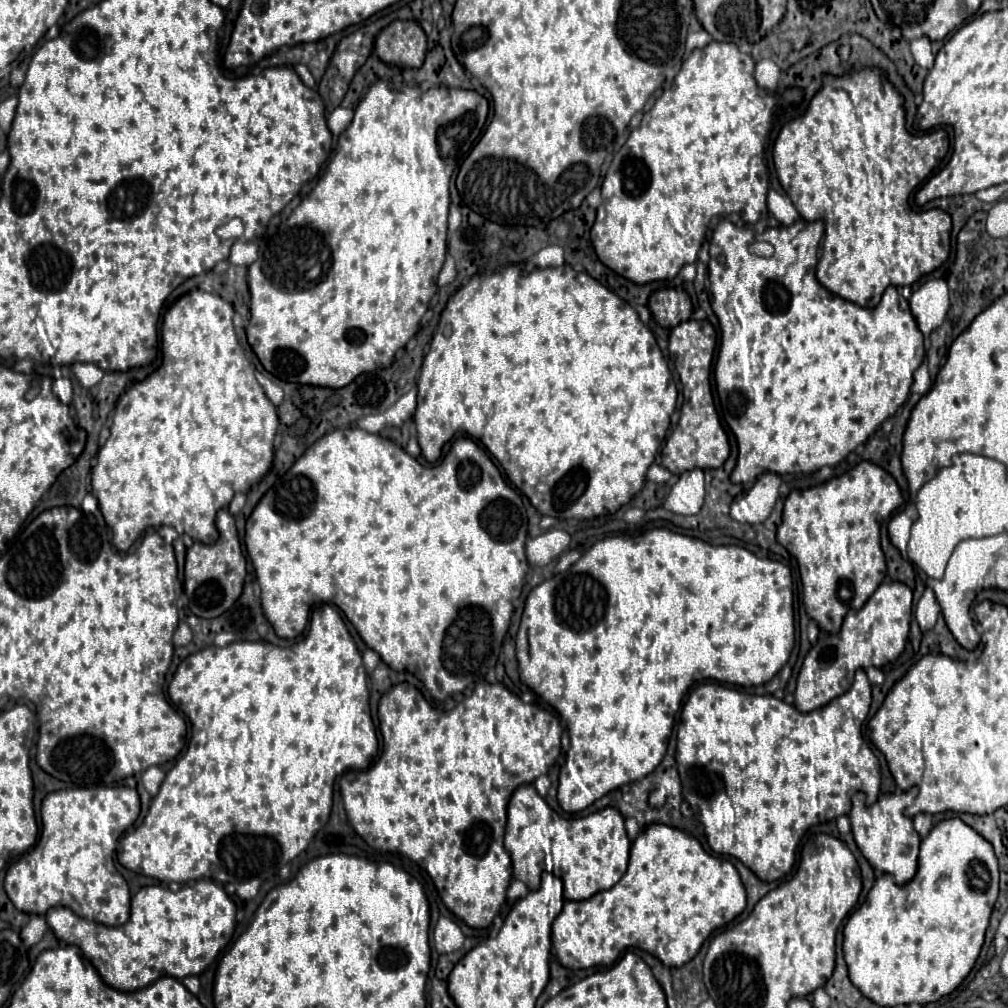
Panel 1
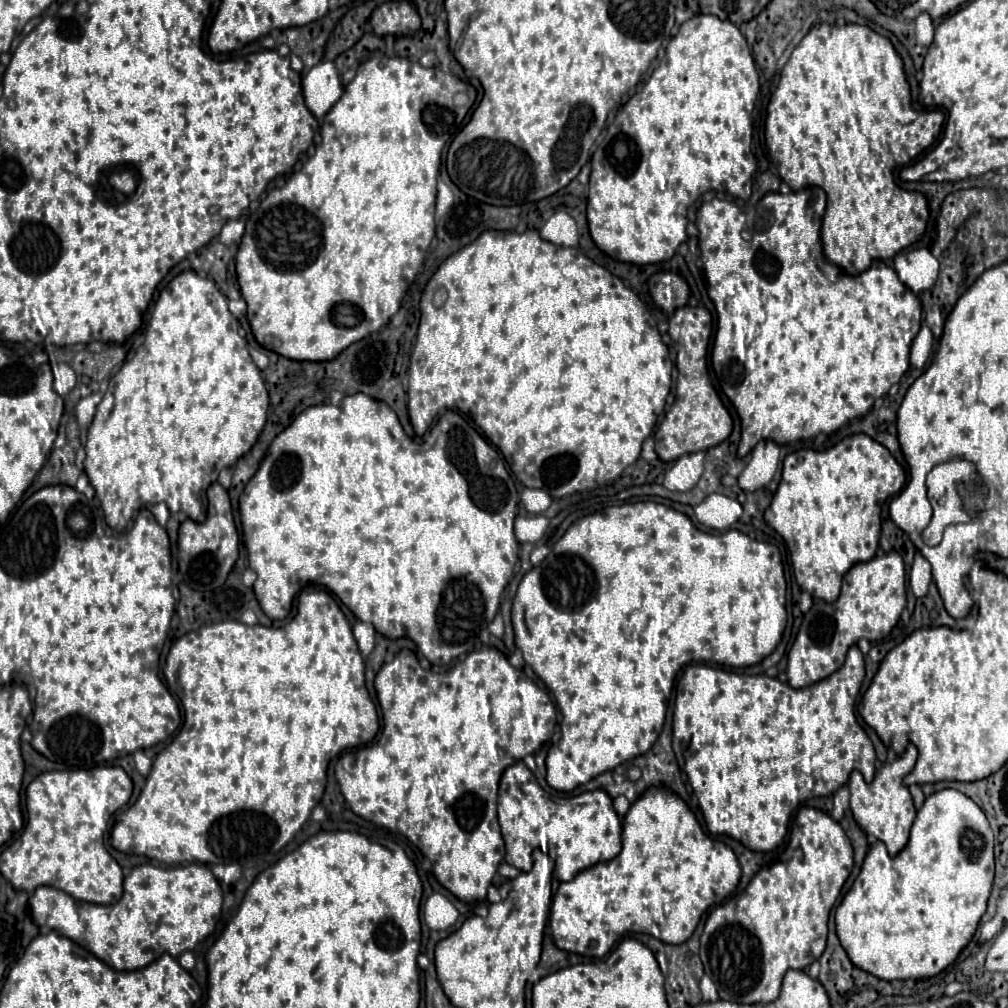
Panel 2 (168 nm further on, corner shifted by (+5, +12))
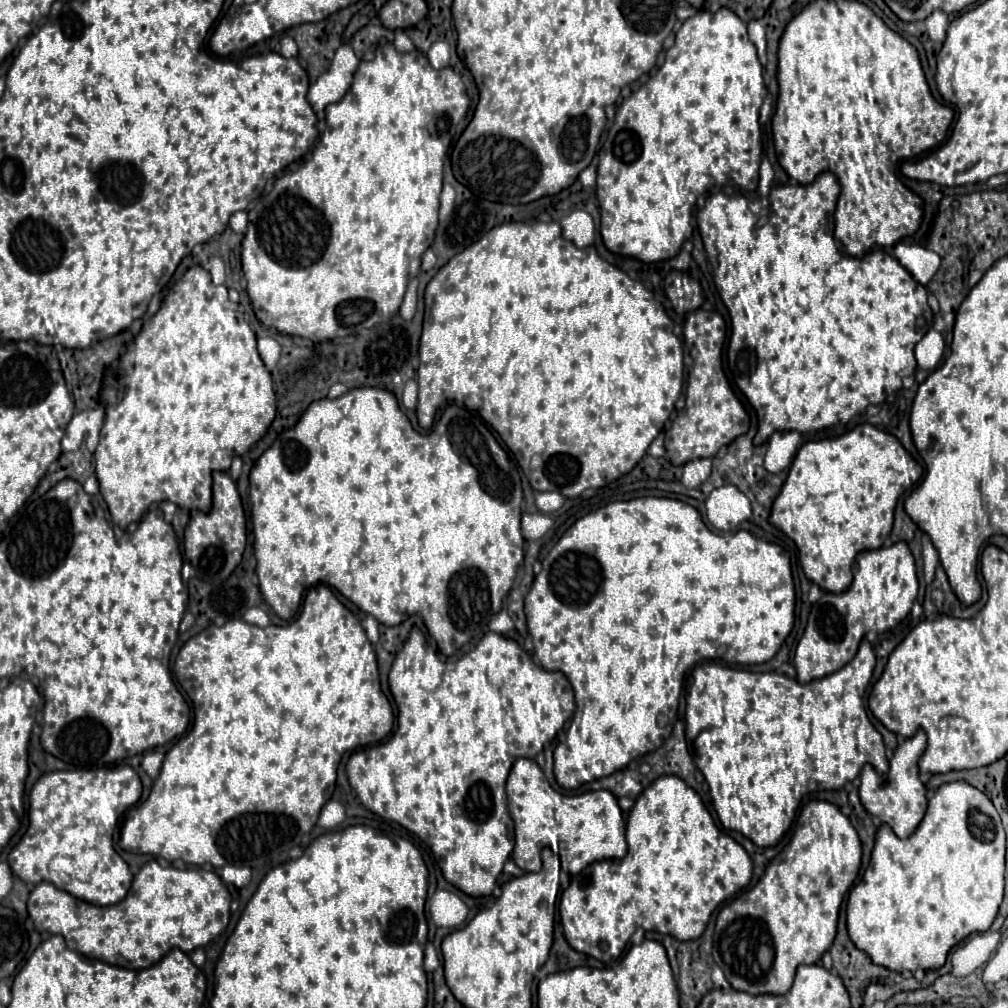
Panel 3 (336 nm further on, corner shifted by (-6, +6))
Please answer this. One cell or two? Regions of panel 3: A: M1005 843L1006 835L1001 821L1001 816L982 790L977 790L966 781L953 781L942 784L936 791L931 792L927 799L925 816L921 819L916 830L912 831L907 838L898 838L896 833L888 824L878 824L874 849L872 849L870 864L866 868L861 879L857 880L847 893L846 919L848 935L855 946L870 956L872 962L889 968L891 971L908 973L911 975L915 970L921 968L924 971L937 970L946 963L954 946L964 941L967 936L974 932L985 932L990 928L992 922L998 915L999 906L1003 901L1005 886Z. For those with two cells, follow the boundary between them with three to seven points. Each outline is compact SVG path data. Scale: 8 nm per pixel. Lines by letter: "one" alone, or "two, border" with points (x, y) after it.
A: one

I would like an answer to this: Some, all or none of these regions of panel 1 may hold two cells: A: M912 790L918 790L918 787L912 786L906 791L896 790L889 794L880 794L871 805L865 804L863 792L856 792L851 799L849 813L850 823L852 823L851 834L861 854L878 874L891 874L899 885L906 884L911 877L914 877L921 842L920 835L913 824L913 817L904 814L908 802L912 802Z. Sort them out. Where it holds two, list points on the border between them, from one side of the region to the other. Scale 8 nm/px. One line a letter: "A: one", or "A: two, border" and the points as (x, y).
A: one

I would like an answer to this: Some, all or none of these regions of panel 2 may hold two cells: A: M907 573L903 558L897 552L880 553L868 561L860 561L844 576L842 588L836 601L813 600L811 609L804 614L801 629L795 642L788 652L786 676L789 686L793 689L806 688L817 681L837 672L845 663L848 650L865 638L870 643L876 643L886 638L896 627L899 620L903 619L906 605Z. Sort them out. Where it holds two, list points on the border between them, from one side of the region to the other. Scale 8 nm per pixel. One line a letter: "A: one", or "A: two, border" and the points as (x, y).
A: one

